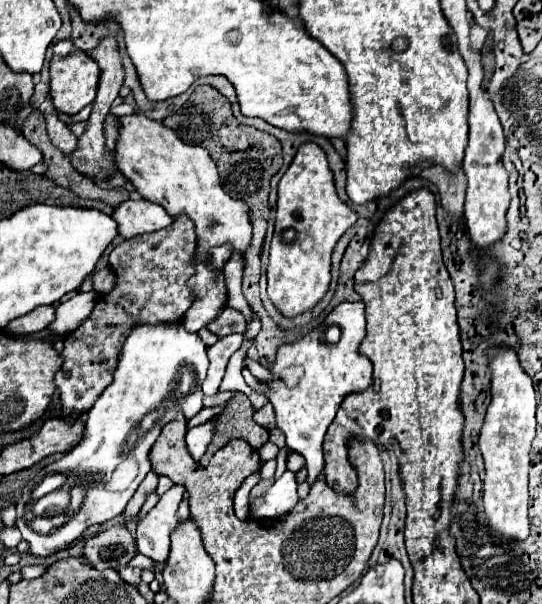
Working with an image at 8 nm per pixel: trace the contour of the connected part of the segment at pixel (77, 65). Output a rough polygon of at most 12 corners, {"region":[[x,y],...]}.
{"region":[[76,49],[52,57],[56,111],[76,115],[96,97],[100,67]]}

